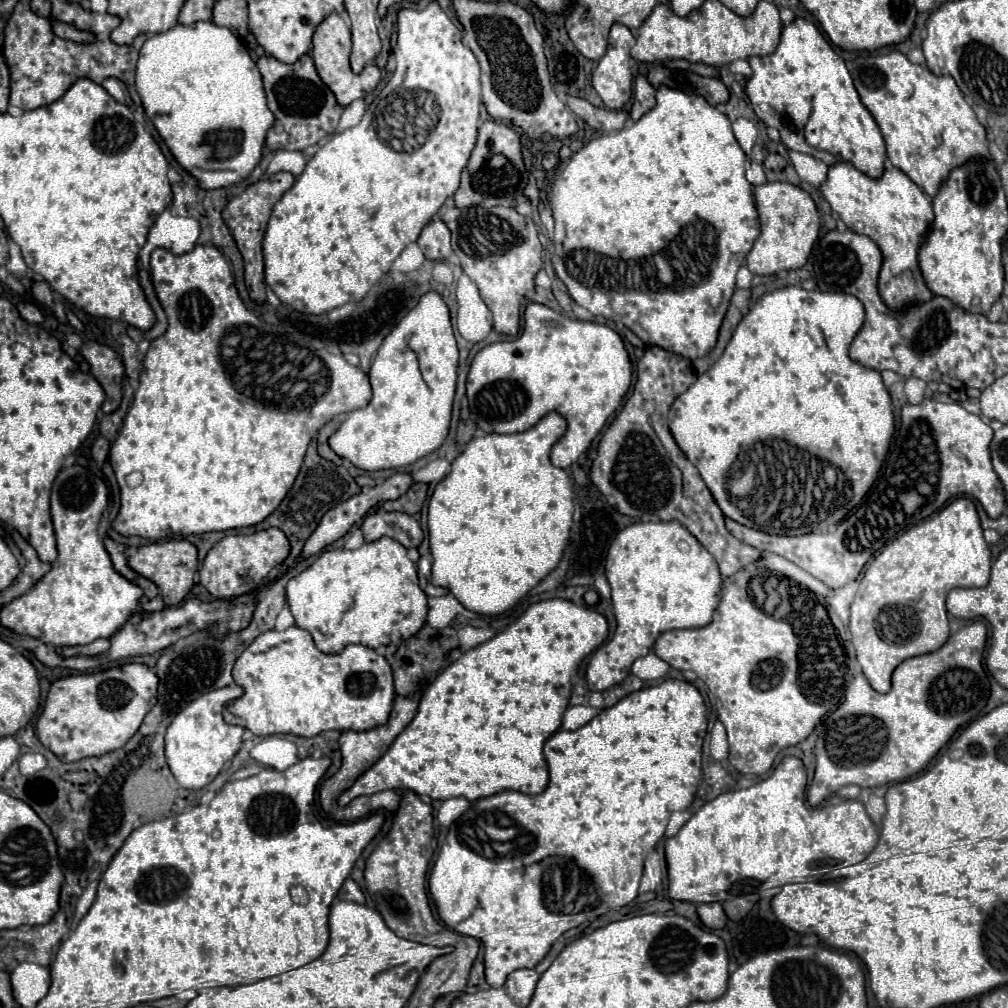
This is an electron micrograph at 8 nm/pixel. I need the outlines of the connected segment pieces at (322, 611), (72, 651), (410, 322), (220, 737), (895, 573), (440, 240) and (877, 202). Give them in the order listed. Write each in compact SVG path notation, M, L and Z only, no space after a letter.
M388 537L364 543L352 551L324 551L316 563L290 579L286 597L290 601L290 611L296 619L296 625L312 635L316 647L322 653L340 653L350 643L366 645L372 649L380 645L399 645L426 625L428 615L428 597L418 585L416 565L406 557L406 547Z
M96 639L88 645L76 645L76 647L64 647L62 655L70 657L70 655L100 655L104 651L108 651L110 641L108 639Z
M430 291L382 342L368 373L372 401L368 407L348 413L340 429L328 439L334 453L364 471L378 471L412 465L438 449L449 432L458 360L450 309L438 293Z
M238 685L208 691L202 697L194 699L190 705L186 705L170 723L166 731L166 761L170 765L172 775L184 789L198 791L212 783L212 779L220 773L222 765L230 761L240 749L244 729L238 725L228 725L222 719L222 707L228 701L242 697L242 693L244 689Z
M968 497L954 499L930 521L908 529L902 537L892 541L880 555L876 555L876 559L870 563L860 581L850 615L850 633L852 643L856 647L856 659L874 691L890 691L890 675L904 659L932 653L946 643L950 635L944 609L946 593L954 587L986 587L990 579L990 567L992 555L985 538L982 537L976 505Z
M432 221L422 229L418 245L428 259L448 259L452 253L450 229L444 221Z
M842 161L830 167L828 179L820 185L820 191L850 231L870 237L880 247L884 263L880 269L878 291L892 311L902 311L912 303L924 303L934 297L918 267L920 243L924 243L924 235L932 223L932 201L916 183L912 183L900 169L886 169L880 179L870 179L850 163Z

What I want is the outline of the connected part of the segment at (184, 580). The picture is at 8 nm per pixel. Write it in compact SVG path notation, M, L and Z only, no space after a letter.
M170 539L170 541L160 541L140 547L128 559L128 563L136 573L144 575L146 579L158 585L166 605L178 605L184 601L184 597L190 593L194 585L194 575L198 571L198 549L186 539Z

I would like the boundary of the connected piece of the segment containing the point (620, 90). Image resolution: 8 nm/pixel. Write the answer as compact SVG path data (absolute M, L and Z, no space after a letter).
M616 23L610 29L610 47L592 73L592 85L608 109L622 109L632 97L633 80L630 49L634 35Z

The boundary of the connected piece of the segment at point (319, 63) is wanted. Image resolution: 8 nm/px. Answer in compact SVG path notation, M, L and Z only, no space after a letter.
M336 13L328 15L314 33L312 59L314 59L314 65L316 65L316 71L318 71L320 79L330 87L330 91L334 93L340 107L348 107L352 101L362 99L366 93L372 93L382 79L382 71L374 63L368 63L364 73L360 73L360 75L352 73L352 69L350 69L350 49L352 49L352 39L350 39L350 29L346 27L344 19Z

